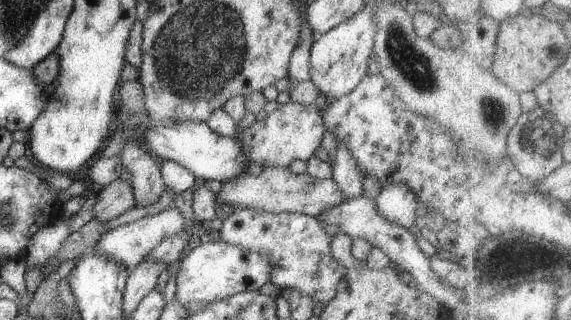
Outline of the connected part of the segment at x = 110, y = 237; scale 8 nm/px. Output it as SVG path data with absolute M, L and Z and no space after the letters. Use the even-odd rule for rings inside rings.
M170 206L169 209L165 209L157 215L147 215L104 233L90 250L96 251L100 255L105 255L109 259L114 259L117 263L122 263L125 267L134 268L146 259L147 255L162 240L169 236L182 233L184 228L183 221L184 219L179 210L175 206Z

